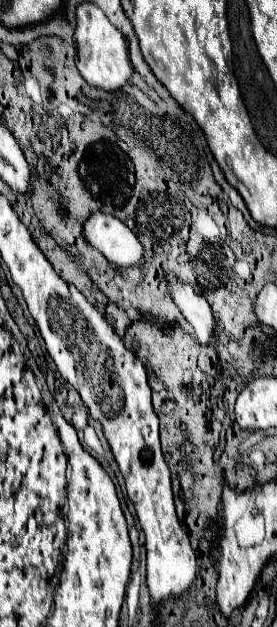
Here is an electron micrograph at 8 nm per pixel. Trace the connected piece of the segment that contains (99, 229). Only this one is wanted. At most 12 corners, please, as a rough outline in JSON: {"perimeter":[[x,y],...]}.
{"perimeter":[[91,212],[81,236],[117,266],[141,264],[141,242],[115,216]]}

